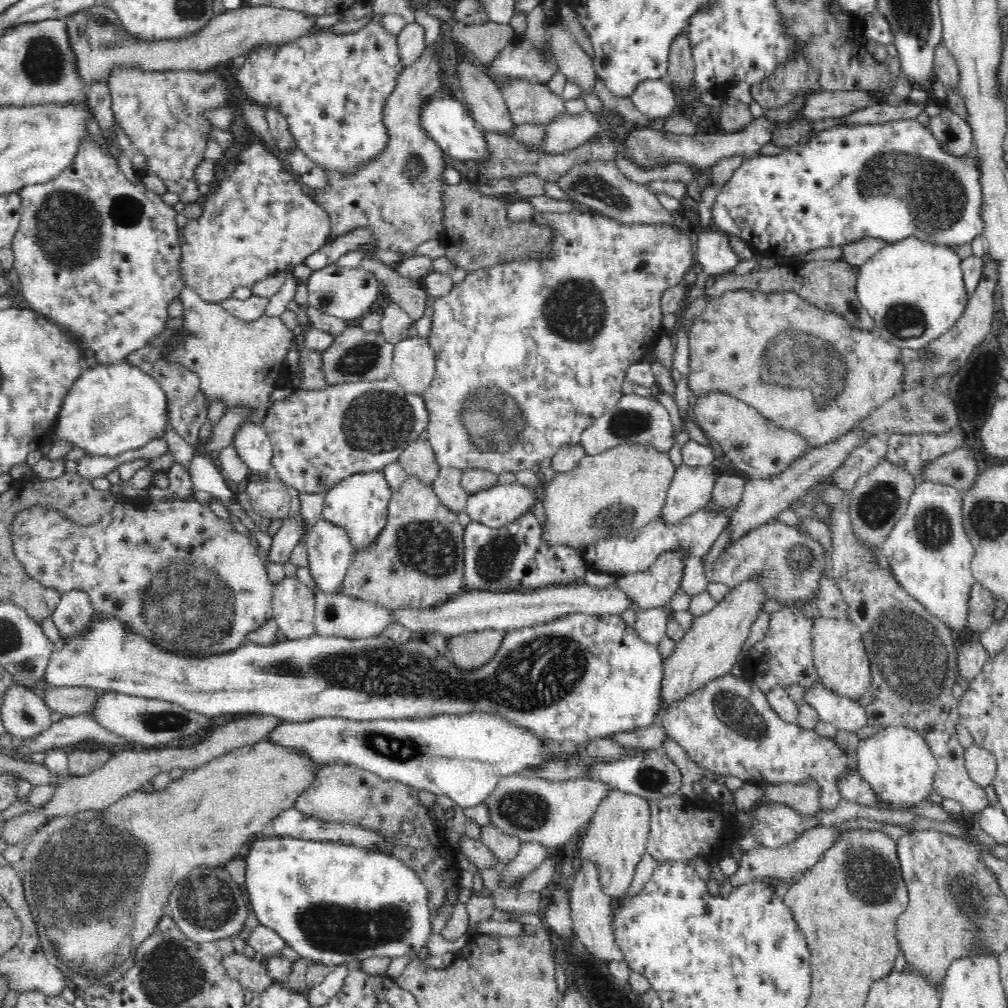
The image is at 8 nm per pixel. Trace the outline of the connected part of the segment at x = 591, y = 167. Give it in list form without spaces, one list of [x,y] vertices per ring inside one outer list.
[[[590,162],[572,168],[566,176],[562,176],[558,183],[564,191],[579,203],[586,204],[588,208],[598,214],[613,218],[616,222],[624,225],[656,226],[668,225],[680,230],[680,226],[674,223],[674,216],[670,213],[658,198],[658,194],[648,191],[648,187],[634,182],[625,177],[614,162]]]

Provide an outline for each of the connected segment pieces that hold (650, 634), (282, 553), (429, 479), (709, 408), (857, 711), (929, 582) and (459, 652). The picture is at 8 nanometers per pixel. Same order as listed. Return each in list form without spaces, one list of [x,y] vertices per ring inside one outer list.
[[[669,606],[644,610],[636,614],[636,620],[631,627],[638,638],[657,646],[662,636],[665,635],[666,621],[672,614],[673,611]]]
[[[301,512],[296,516],[285,518],[273,537],[272,547],[268,552],[269,556],[274,559],[274,562],[283,564],[288,562],[291,550],[294,550],[294,547],[298,546],[300,542],[305,542],[308,532],[309,522],[305,520],[305,516]]]
[[[416,439],[411,441],[396,460],[400,467],[409,475],[430,486],[436,479],[439,467],[431,446],[427,441]]]
[[[708,389],[698,393],[690,410],[708,438],[712,438],[732,465],[745,472],[748,478],[768,478],[770,474],[784,470],[796,456],[802,456],[808,450],[799,434],[778,428],[730,391]]]
[[[815,685],[805,690],[804,702],[812,704],[819,718],[832,723],[837,730],[857,733],[868,725],[866,711],[859,701]]]
[[[934,482],[919,483],[906,515],[886,538],[883,552],[900,586],[946,626],[965,631],[966,598],[975,581],[970,568],[974,545],[965,528],[964,492]]]
[[[480,630],[452,636],[450,659],[458,670],[476,672],[494,660],[503,637],[504,632],[499,630]]]

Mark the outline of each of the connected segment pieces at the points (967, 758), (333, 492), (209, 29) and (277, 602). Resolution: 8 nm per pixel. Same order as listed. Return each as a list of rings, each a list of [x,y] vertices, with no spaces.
[[[973,743],[963,749],[963,763],[970,778],[979,785],[986,787],[994,780],[997,763],[990,749]]]
[[[360,470],[338,480],[334,488],[322,493],[321,516],[344,526],[353,539],[354,548],[374,540],[386,522],[387,506],[392,491],[383,470]]]
[[[245,5],[216,16],[200,30],[200,33],[193,35],[190,39],[148,43],[133,40],[133,38],[128,41],[128,36],[124,33],[118,33],[118,30],[111,30],[107,26],[97,26],[93,20],[87,20],[82,15],[70,16],[66,20],[74,51],[78,53],[78,67],[80,67],[80,73],[84,75],[86,84],[96,77],[106,81],[107,70],[118,63],[140,65],[144,69],[157,71],[208,71],[210,67],[218,63],[227,64],[228,60],[234,57],[246,56],[247,52],[254,50],[258,44],[290,43],[309,33],[318,22],[317,17],[302,10],[289,10],[278,6],[249,7]]]
[[[285,577],[274,588],[271,604],[283,638],[307,639],[316,633],[314,594],[298,578]]]

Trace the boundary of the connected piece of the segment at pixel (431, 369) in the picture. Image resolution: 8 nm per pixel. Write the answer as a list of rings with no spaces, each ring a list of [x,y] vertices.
[[[408,338],[394,344],[390,376],[399,386],[410,394],[421,396],[426,392],[435,373],[433,350],[427,345],[426,338]]]

